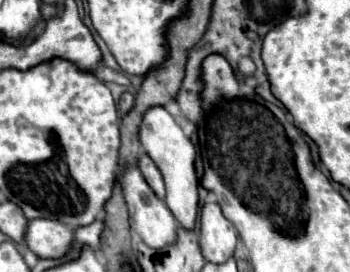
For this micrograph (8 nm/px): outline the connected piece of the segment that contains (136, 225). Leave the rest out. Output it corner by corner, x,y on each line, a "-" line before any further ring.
136,165
128,167
126,173
122,175
122,189
124,189
124,199
126,199
128,211
130,211
130,227
136,229
136,233
142,237
142,241
148,247
154,247
156,251
162,251
162,249
170,247
172,243
176,243
178,223
176,223
174,215
170,213
166,203
154,195
154,191
148,187
148,183
144,181
144,177
140,175

